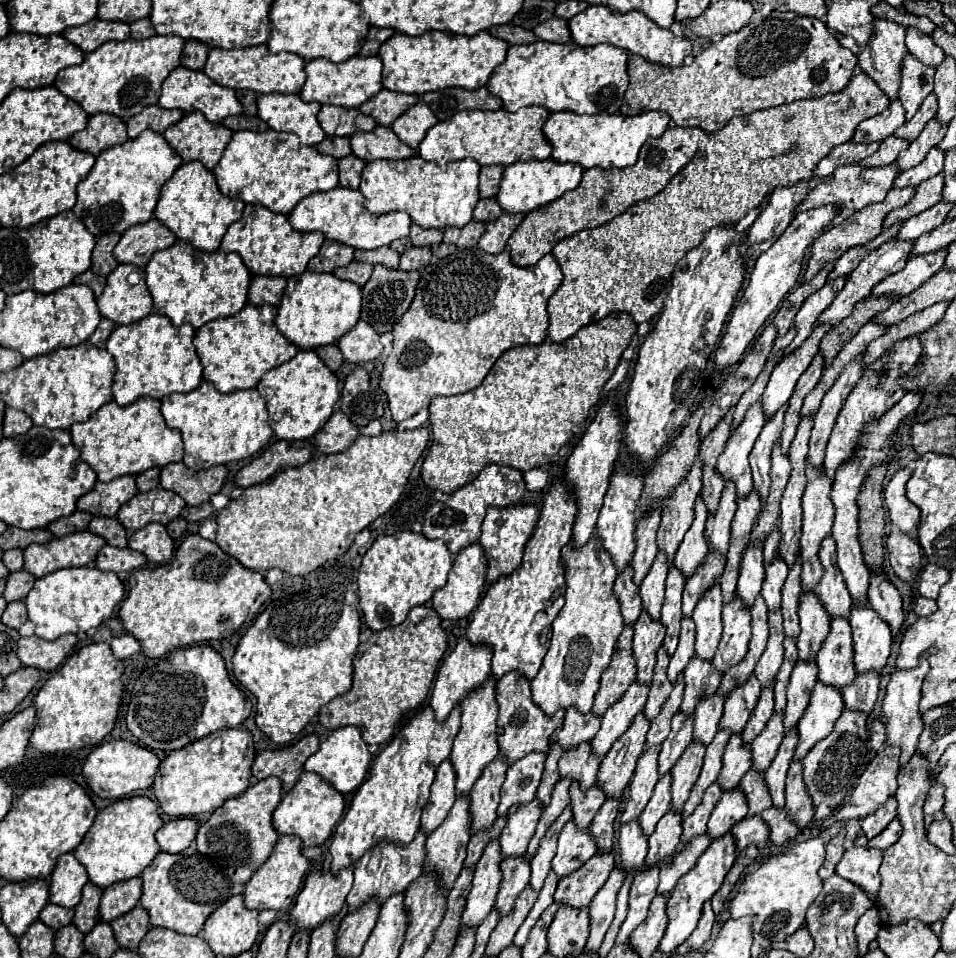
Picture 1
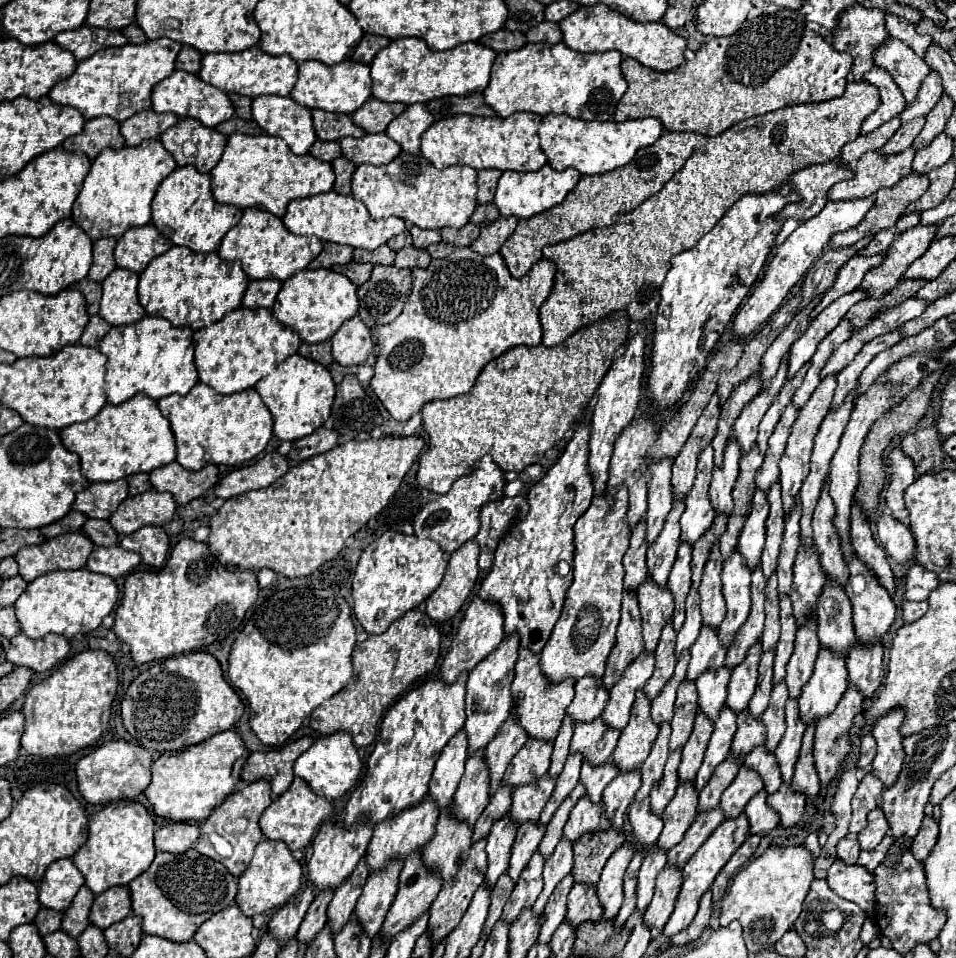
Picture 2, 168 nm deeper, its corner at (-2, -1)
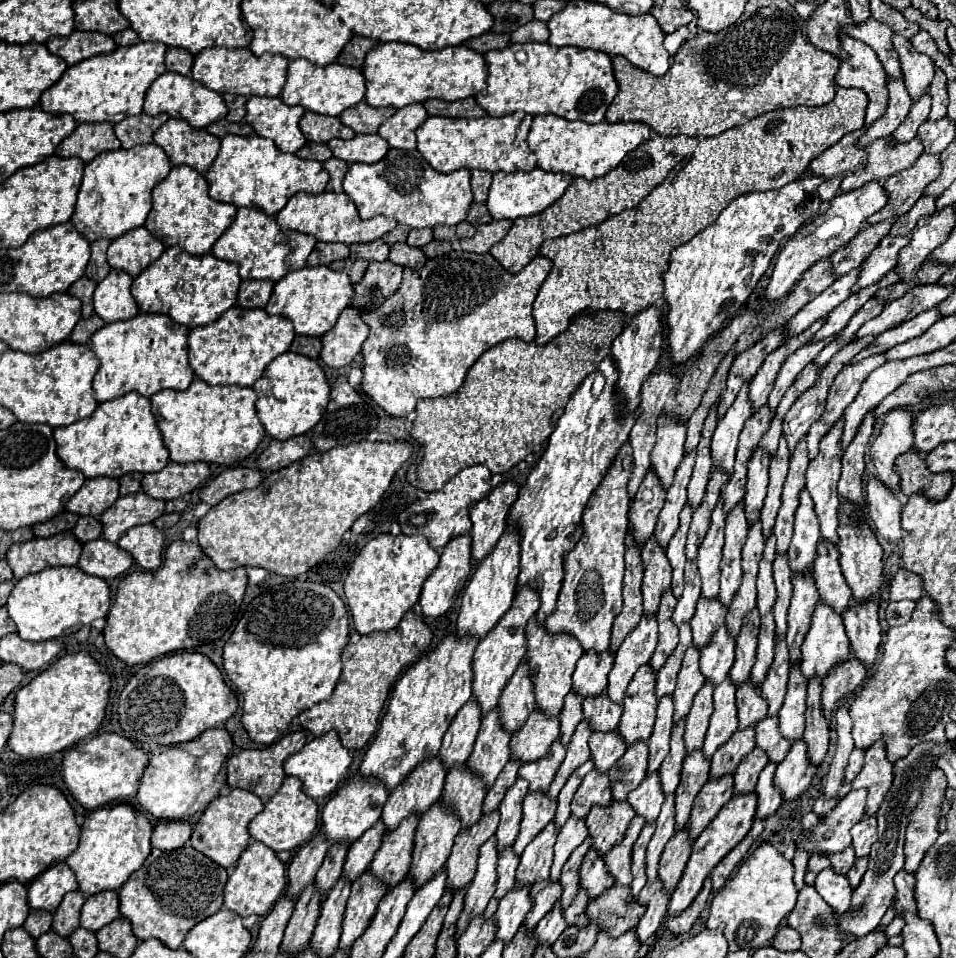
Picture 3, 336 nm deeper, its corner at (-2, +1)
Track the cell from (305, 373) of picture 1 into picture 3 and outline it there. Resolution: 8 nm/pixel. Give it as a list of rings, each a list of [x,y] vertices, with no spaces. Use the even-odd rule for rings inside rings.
[[[292,351],[276,357],[264,369],[262,377],[254,383],[254,391],[258,395],[258,419],[262,421],[266,433],[278,441],[286,441],[290,437],[308,433],[322,419],[330,399],[330,385],[326,381],[322,367],[316,361]]]

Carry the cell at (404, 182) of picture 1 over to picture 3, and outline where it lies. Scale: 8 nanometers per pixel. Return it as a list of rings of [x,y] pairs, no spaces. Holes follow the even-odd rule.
[[[390,149],[378,163],[354,163],[348,167],[342,187],[344,193],[354,201],[362,219],[386,215],[412,229],[434,227],[438,223],[458,225],[466,219],[468,207],[472,205],[470,171],[458,169],[442,175],[434,171],[418,151]]]

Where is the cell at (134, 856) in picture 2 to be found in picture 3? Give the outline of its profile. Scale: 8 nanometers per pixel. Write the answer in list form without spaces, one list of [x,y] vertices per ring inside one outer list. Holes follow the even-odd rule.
[[[126,803],[94,809],[82,825],[78,849],[74,851],[74,855],[66,859],[66,865],[76,875],[78,889],[86,897],[108,889],[118,891],[124,885],[124,881],[146,861],[146,855],[152,849],[150,835],[152,835],[150,821]]]

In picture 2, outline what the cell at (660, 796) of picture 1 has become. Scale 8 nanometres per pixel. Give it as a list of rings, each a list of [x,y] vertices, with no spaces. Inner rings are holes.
[[[680,751],[678,753],[670,753],[668,761],[666,761],[666,769],[664,769],[664,777],[660,779],[660,783],[652,789],[650,793],[650,807],[652,807],[652,813],[654,815],[662,815],[666,805],[670,803],[670,799],[674,797],[676,793],[676,787],[678,787],[678,763],[680,763]]]

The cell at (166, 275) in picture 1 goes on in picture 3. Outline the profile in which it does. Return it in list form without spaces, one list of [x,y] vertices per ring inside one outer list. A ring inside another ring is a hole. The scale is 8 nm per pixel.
[[[168,247],[160,259],[134,279],[132,295],[142,313],[162,313],[176,323],[196,327],[216,321],[224,311],[234,307],[238,287],[240,277],[236,263],[222,261],[212,253],[196,257],[186,255],[182,247]]]

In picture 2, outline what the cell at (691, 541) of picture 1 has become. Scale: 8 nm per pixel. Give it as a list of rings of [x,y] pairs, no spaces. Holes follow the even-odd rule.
[[[706,447],[698,457],[694,489],[690,491],[690,497],[686,497],[686,509],[680,517],[680,543],[694,545],[714,523],[714,509],[710,509],[710,501],[706,497],[712,479],[712,469],[712,447]]]

